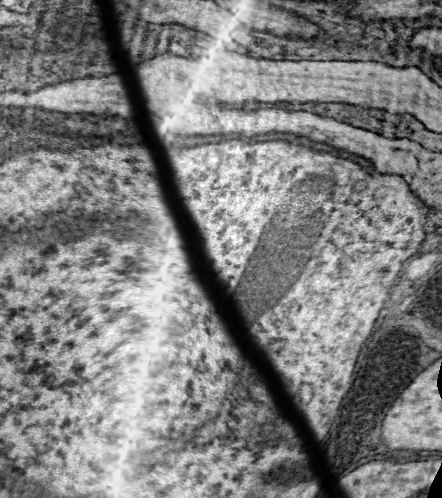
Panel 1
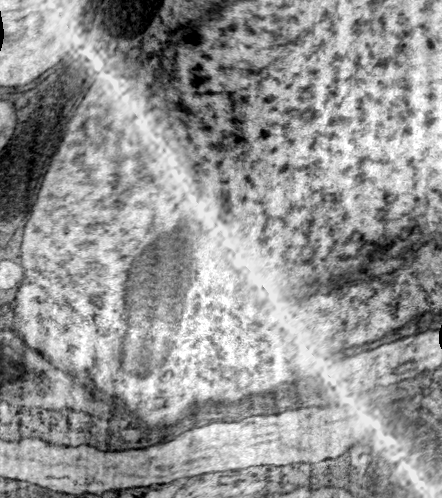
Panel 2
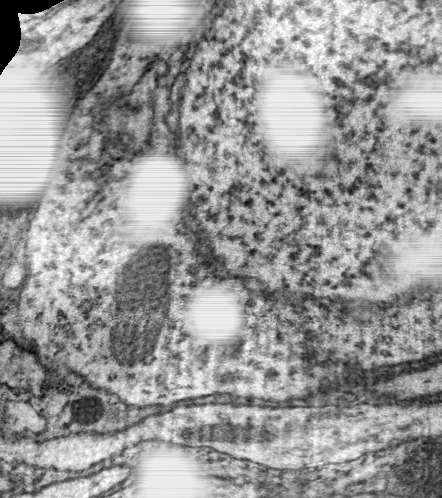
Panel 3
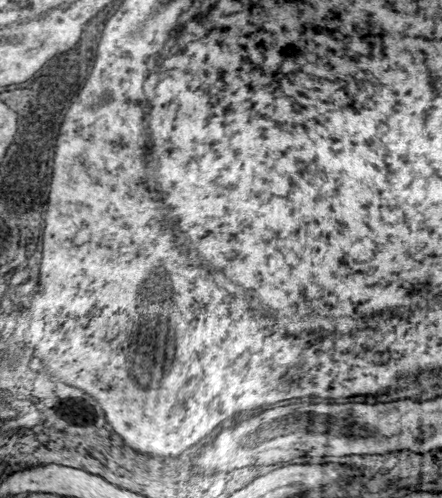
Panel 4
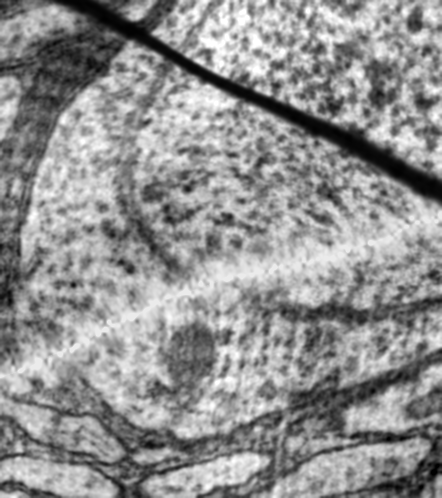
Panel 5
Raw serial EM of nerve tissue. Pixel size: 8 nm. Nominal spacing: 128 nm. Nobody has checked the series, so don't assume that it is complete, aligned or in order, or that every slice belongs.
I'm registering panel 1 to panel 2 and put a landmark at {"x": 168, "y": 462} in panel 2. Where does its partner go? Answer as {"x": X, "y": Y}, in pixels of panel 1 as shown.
{"x": 276, "y": 78}

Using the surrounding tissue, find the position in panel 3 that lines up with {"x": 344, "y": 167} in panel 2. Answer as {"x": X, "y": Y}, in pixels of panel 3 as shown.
{"x": 350, "y": 176}

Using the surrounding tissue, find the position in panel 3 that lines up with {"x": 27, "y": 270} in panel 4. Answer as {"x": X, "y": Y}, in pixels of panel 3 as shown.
{"x": 12, "y": 269}

